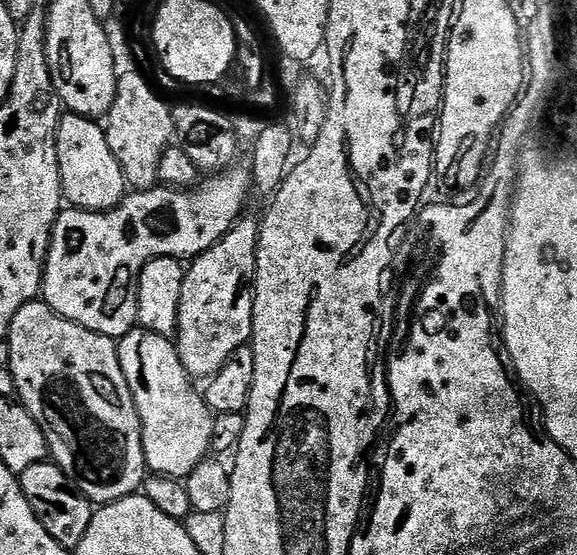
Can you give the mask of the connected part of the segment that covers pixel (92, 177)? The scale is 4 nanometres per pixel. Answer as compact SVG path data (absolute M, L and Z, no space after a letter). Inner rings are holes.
M71 112L61 113L56 129L56 151L63 201L69 207L77 210L112 210L124 199L124 173L110 148L105 127L99 121Z

